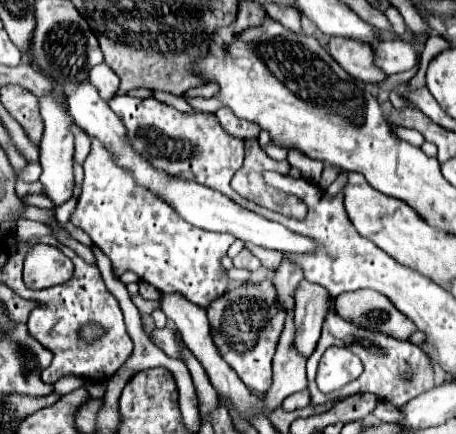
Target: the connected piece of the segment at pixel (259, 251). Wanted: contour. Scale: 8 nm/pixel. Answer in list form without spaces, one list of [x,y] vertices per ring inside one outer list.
[[[247,245],[247,249],[261,259],[263,267],[267,267],[271,271],[277,269],[279,263],[281,263],[281,259],[283,259],[283,255],[279,251],[269,251],[269,249],[263,249],[263,247],[253,247],[253,245]]]

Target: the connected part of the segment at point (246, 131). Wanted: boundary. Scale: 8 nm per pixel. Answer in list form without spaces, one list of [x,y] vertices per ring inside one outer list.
[[[221,109],[219,111],[219,123],[225,129],[225,133],[229,133],[231,137],[237,137],[237,139],[251,139],[251,137],[257,137],[259,135],[259,127],[255,123],[237,119],[227,109]]]

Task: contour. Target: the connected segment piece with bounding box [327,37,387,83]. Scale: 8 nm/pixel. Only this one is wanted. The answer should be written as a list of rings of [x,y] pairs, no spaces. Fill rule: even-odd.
[[[331,37],[327,43],[327,51],[355,79],[361,79],[365,83],[381,83],[387,79],[387,75],[373,65],[373,51],[363,41]]]

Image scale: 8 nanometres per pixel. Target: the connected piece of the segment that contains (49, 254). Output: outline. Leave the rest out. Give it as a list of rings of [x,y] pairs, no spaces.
[[[33,245],[25,259],[23,281],[31,289],[47,289],[65,283],[73,275],[73,263],[57,247]]]

